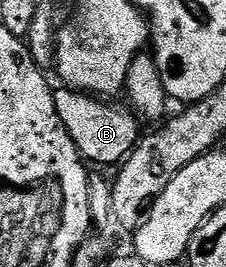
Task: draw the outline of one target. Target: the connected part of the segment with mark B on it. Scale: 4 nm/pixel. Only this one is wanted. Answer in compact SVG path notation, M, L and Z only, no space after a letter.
M63 86L60 89L55 92L57 114L84 161L92 165L93 163L118 165L126 161L141 139L140 121L126 107L114 108L111 105L114 103L77 92L74 88Z

